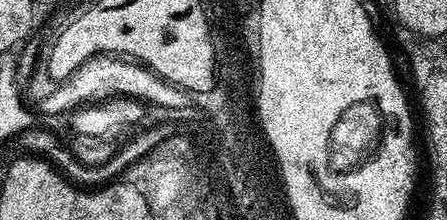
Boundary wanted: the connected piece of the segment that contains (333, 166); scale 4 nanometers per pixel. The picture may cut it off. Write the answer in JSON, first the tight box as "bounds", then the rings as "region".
{"bounds":[325,97,401,181],"region":[[[361,97],[361,101],[349,101],[349,105],[333,117],[329,133],[325,133],[325,173],[341,181],[341,177],[361,173],[365,165],[381,161],[381,149],[385,149],[385,141],[389,141],[397,129],[401,129],[401,121],[397,121],[397,117],[389,117],[389,113],[381,109],[381,97]]]}

